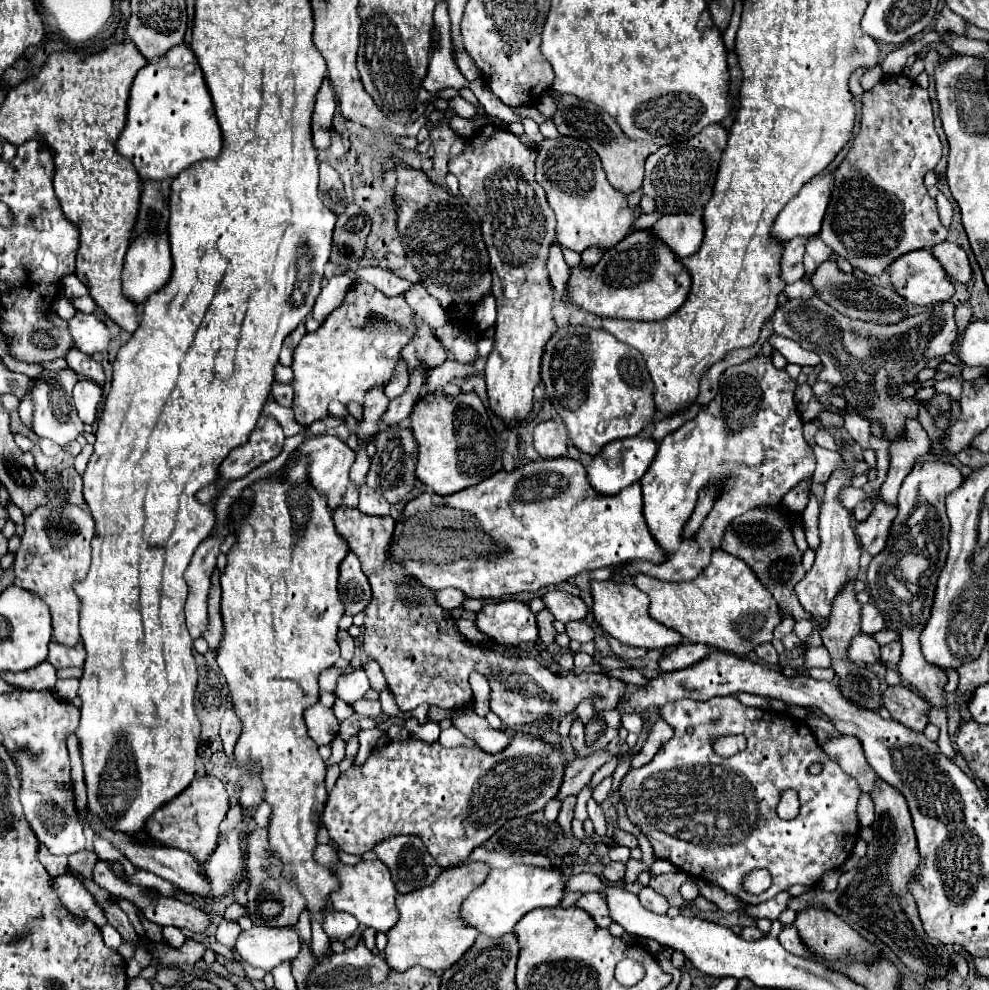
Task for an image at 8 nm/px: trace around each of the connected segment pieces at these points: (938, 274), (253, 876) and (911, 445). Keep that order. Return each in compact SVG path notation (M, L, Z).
M913 250L903 254L903 258L897 258L889 266L889 274L897 294L917 306L949 300L955 292L931 250Z
M253 830L249 838L249 854L247 854L247 914L253 924L263 926L291 926L295 918L299 918L301 910L307 906L303 894L293 884L291 878L283 876L283 862L275 858L269 850L269 842L263 842L263 830Z
M907 418L905 432L897 440L889 442L889 470L887 478L879 490L879 498L889 504L897 506L897 494L901 488L903 478L911 472L911 466L917 458L929 456L929 438L919 420Z

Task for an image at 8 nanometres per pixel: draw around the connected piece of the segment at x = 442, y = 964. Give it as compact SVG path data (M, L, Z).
M463 862L455 868L445 870L439 878L421 890L415 890L407 896L397 896L399 922L387 932L385 962L395 972L405 972L411 966L423 966L433 972L443 972L473 946L479 936L477 930L471 930L465 922L459 920L461 902L487 878L487 868L483 862Z

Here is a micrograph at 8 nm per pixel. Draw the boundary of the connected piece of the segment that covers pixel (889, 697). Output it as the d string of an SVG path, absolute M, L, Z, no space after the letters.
M903 684L889 686L883 692L883 706L889 710L893 720L911 730L923 732L923 728L927 726L927 704L921 702L921 698Z

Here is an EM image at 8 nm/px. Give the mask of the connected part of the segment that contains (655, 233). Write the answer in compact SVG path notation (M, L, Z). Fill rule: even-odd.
M691 214L661 216L655 226L649 228L651 236L663 242L677 258L685 258L699 250L703 240L703 222Z

